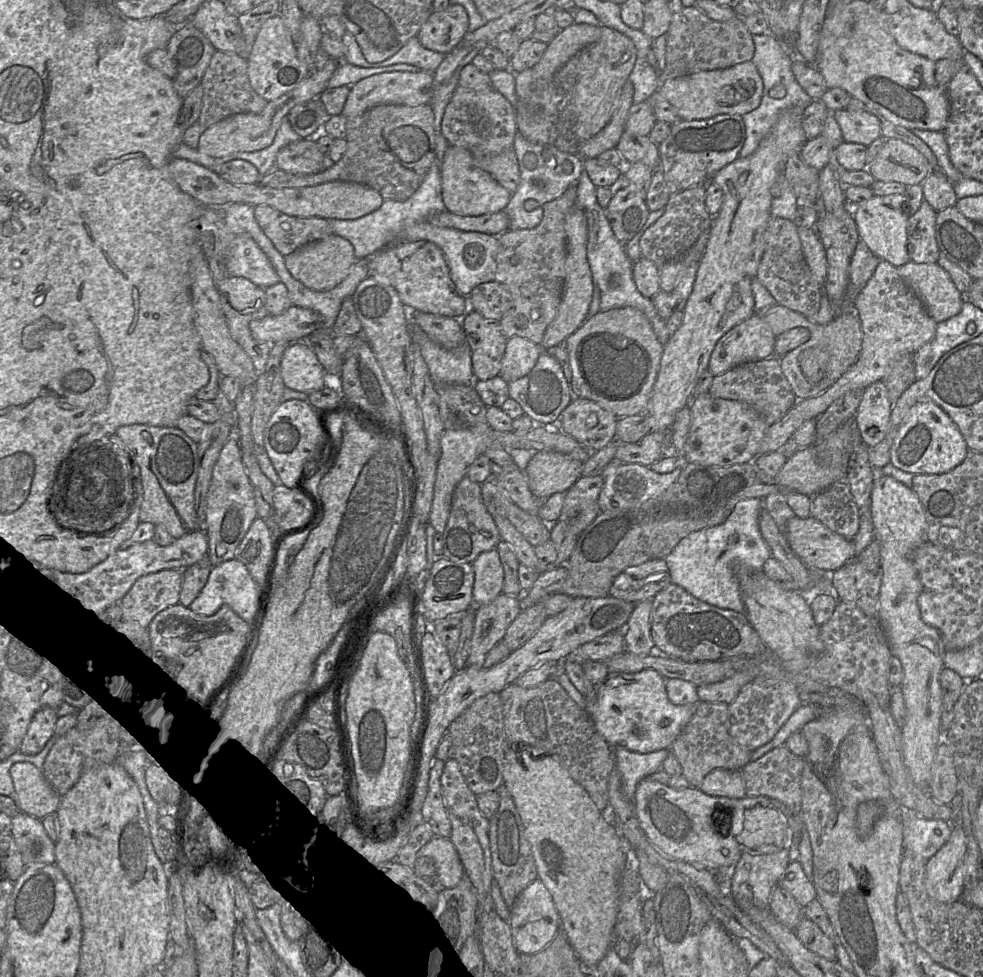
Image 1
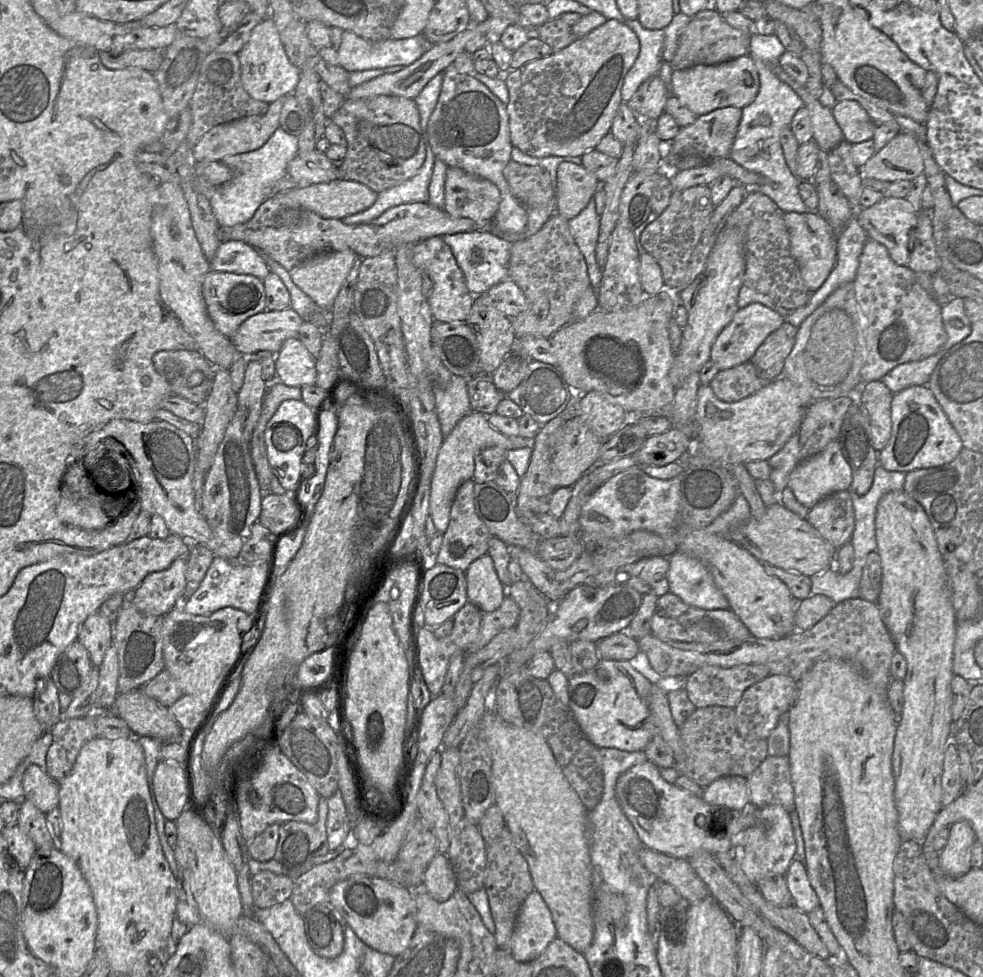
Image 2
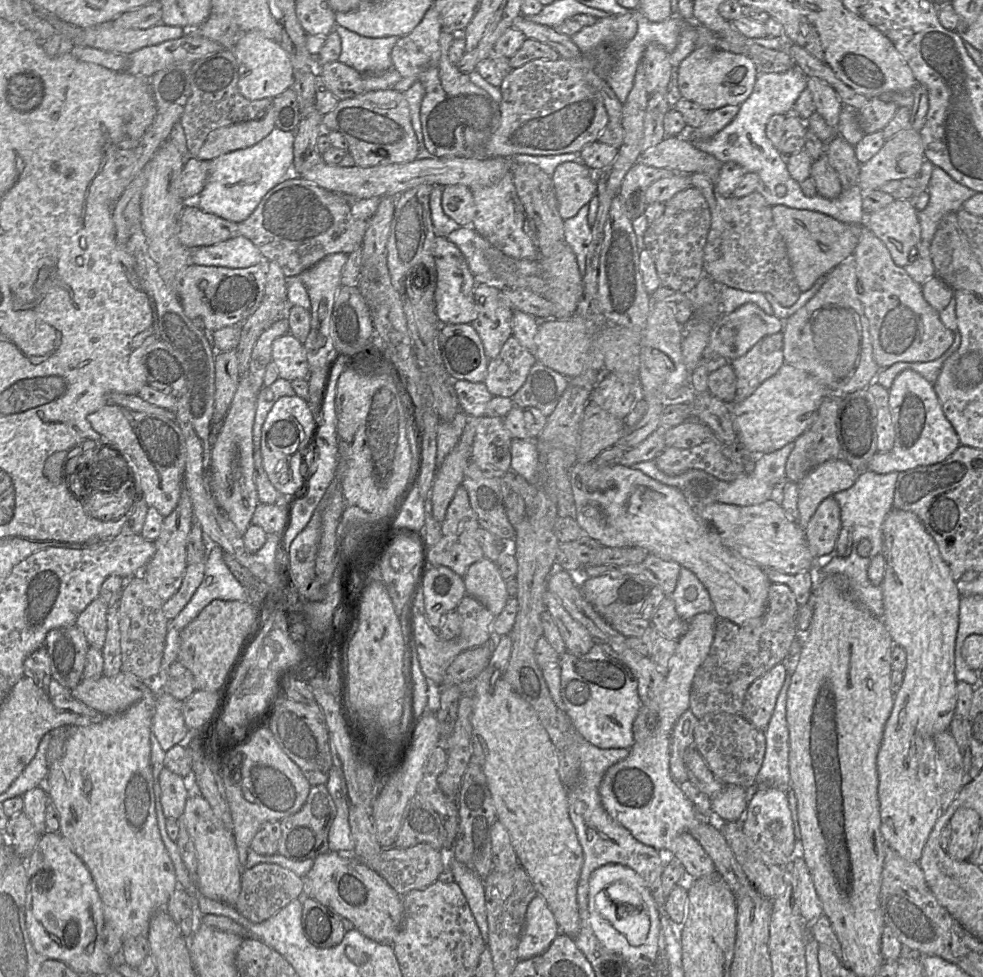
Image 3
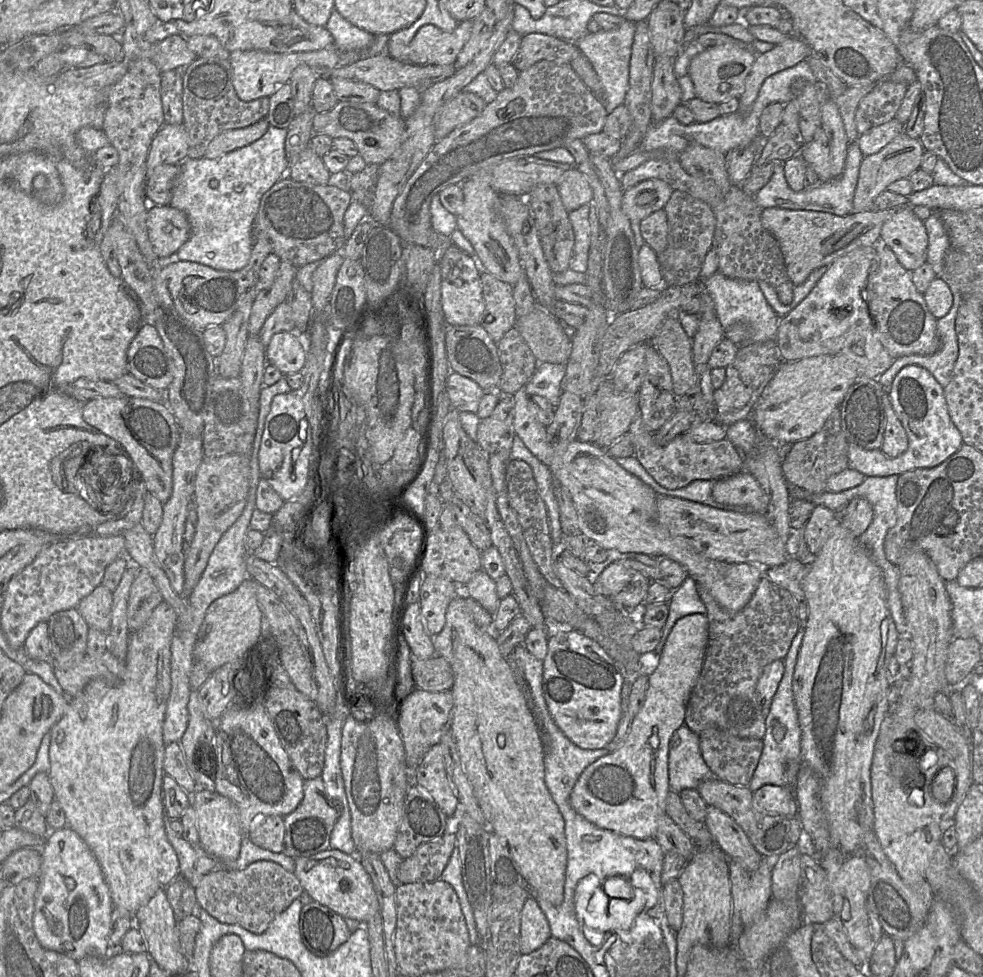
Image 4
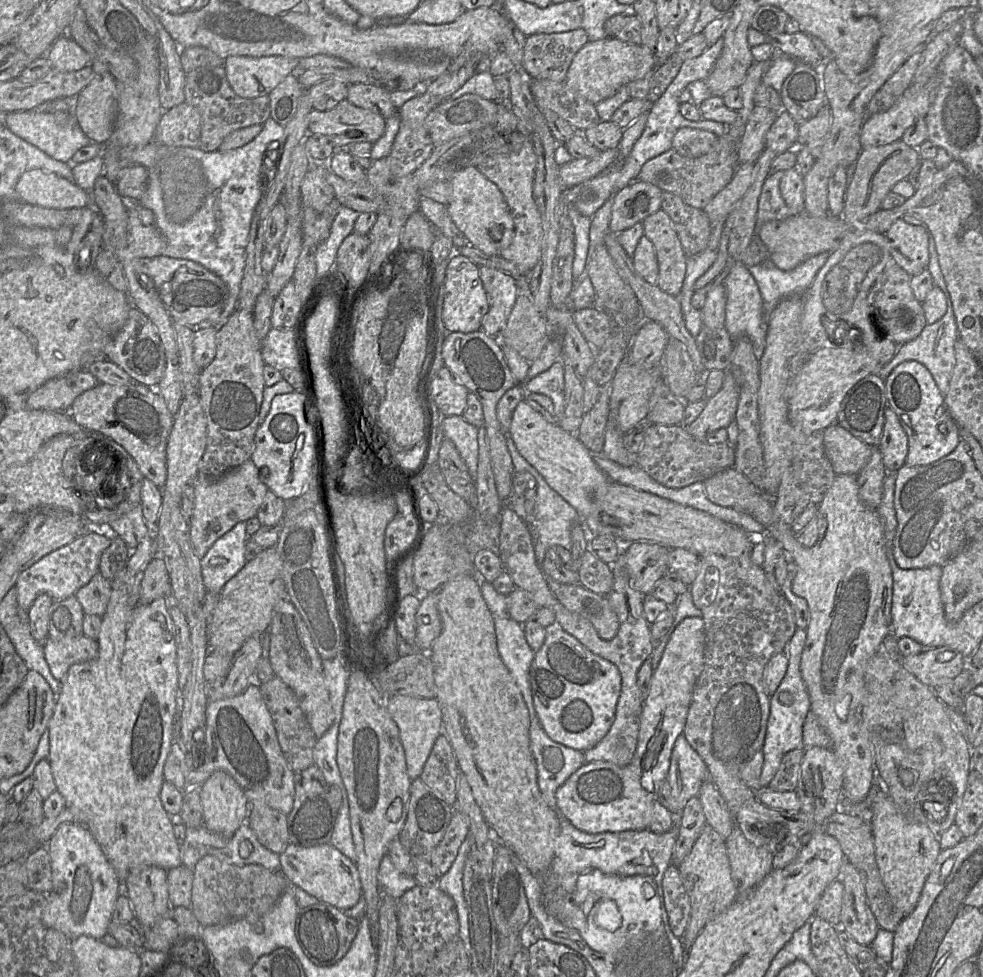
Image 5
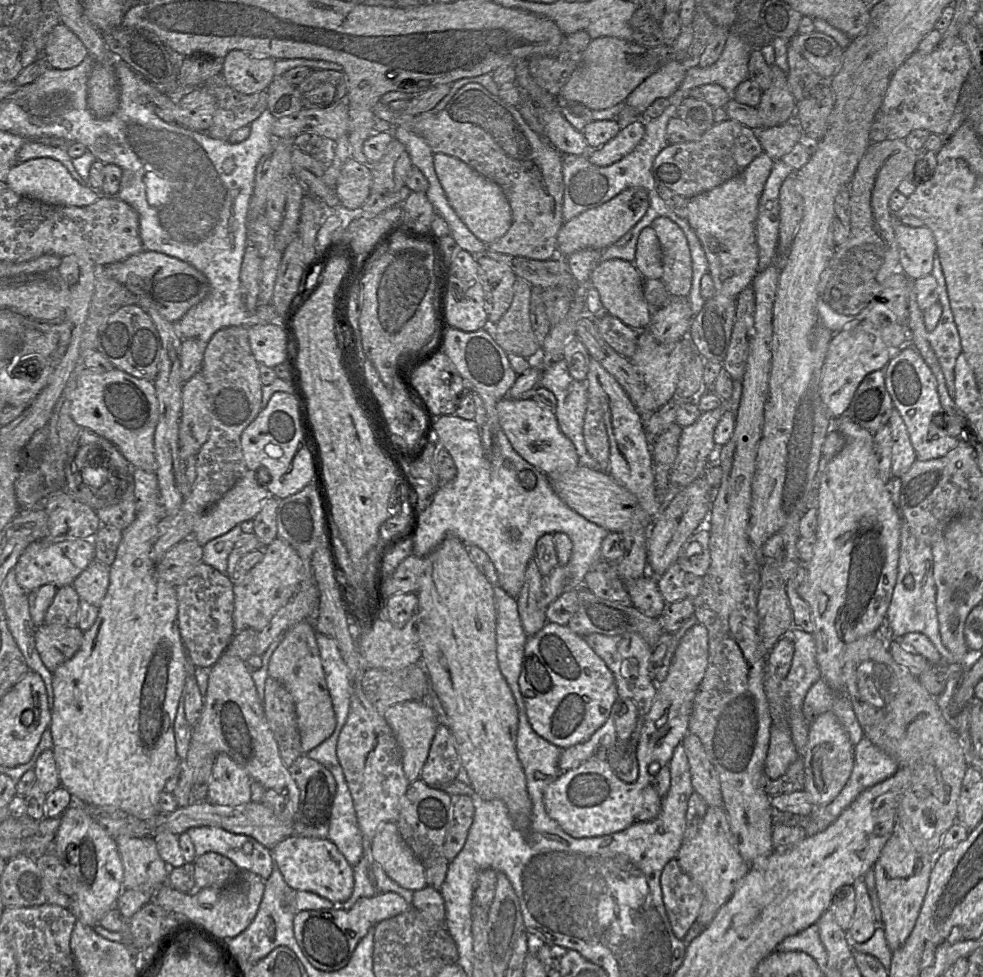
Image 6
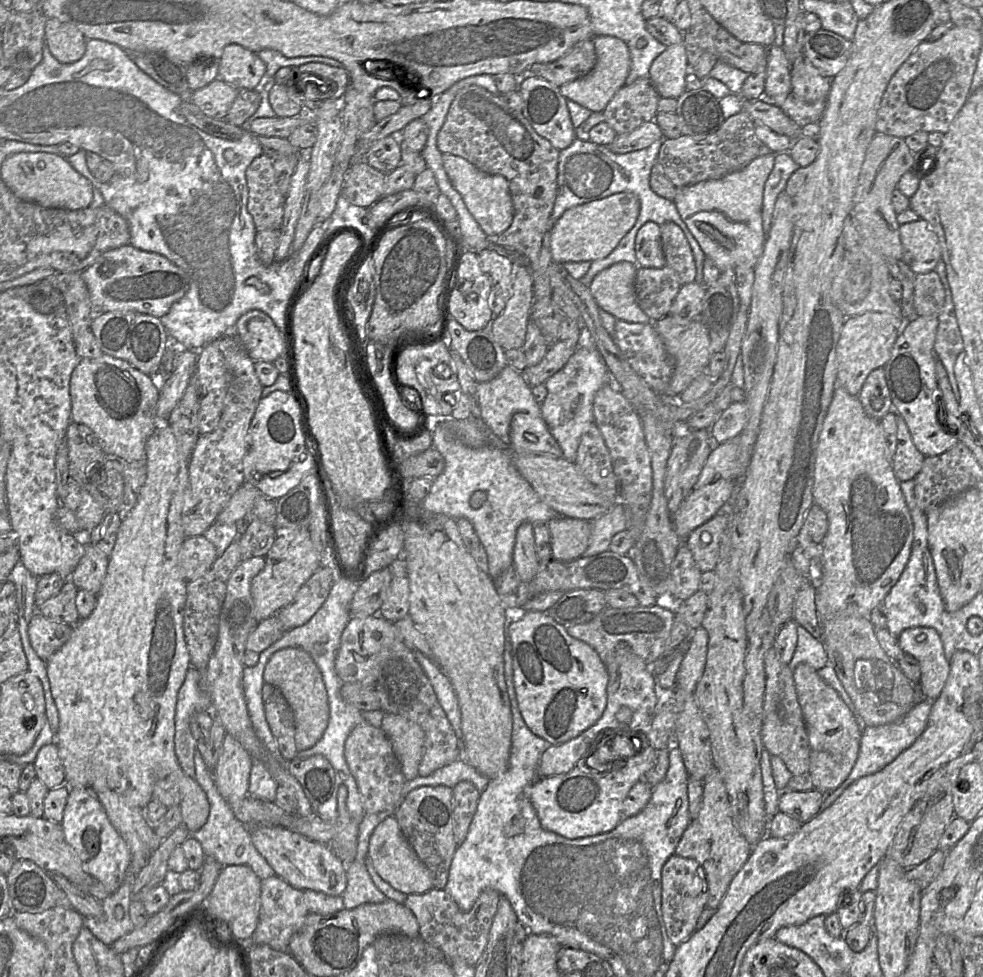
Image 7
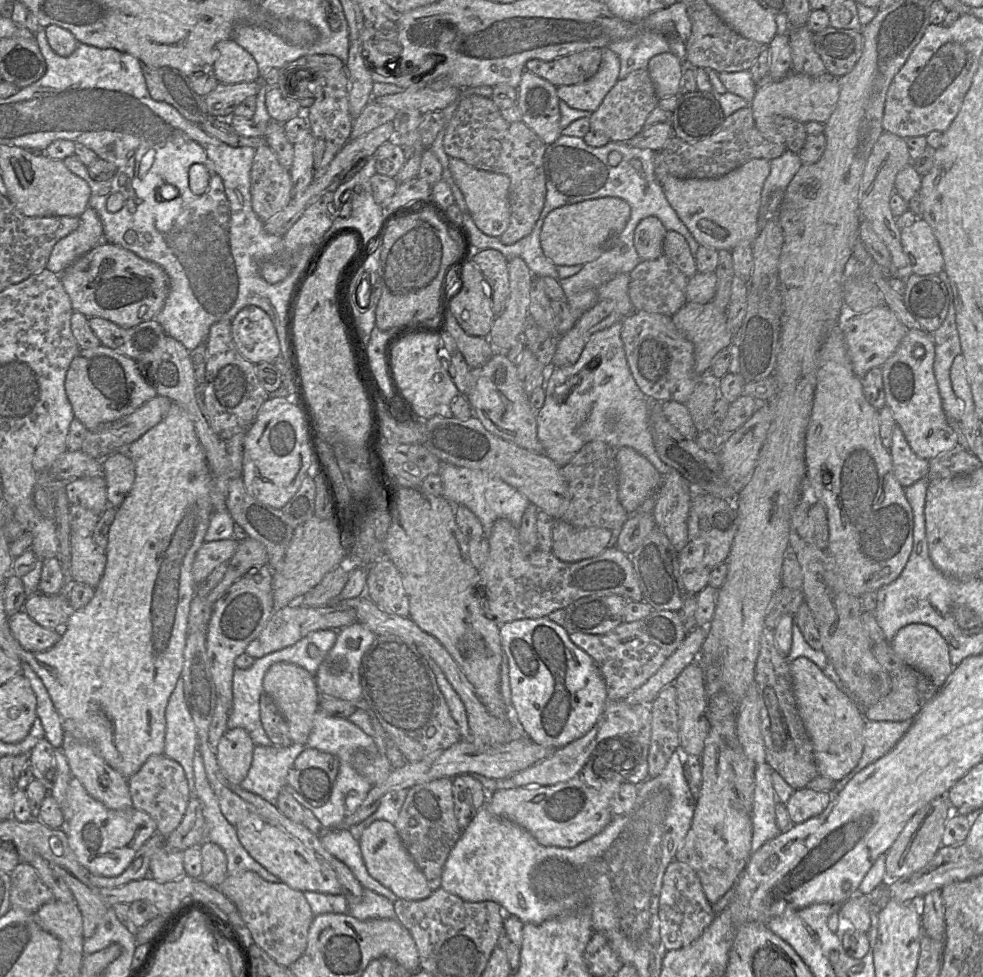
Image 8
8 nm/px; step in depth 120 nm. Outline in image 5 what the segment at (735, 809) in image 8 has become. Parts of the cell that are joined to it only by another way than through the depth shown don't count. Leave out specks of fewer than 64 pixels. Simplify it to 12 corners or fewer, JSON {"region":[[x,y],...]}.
{"region":[[708,824],[678,869],[689,949],[735,901],[726,841]]}

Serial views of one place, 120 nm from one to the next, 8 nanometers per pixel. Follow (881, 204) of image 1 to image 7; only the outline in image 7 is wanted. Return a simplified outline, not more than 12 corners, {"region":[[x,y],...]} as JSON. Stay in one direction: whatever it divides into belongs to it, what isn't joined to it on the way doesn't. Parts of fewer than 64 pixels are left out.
{"region":[[924,219],[900,225],[903,260],[934,271],[939,239]]}

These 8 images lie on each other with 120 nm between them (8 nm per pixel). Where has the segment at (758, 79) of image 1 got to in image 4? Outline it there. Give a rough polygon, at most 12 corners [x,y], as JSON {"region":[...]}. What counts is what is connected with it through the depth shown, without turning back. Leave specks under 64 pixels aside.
{"region":[[705,48],[688,70],[696,97],[739,98],[755,51]]}

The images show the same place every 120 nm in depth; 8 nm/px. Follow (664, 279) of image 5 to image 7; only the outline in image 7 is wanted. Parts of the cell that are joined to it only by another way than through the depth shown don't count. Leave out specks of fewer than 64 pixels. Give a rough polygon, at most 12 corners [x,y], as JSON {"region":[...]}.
{"region":[[660,225],[667,265],[682,286],[694,282],[696,264],[683,230]]}

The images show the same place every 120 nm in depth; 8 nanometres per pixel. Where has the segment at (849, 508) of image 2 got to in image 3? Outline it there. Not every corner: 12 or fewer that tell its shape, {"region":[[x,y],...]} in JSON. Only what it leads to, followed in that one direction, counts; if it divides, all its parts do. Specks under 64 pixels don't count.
{"region":[[825,498],[805,527],[815,558],[832,554],[841,511]]}

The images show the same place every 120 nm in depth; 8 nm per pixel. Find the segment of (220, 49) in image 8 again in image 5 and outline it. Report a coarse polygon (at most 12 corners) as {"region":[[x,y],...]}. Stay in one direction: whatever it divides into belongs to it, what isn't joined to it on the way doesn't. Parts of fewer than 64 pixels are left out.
{"region":[[233,55],[223,66],[233,91],[268,95],[298,58]]}

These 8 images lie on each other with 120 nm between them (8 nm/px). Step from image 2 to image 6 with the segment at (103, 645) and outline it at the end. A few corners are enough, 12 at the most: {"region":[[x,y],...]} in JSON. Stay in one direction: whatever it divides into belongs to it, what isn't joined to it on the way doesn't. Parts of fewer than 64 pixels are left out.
{"region":[[93,559],[72,585],[99,608],[109,586],[109,566]]}

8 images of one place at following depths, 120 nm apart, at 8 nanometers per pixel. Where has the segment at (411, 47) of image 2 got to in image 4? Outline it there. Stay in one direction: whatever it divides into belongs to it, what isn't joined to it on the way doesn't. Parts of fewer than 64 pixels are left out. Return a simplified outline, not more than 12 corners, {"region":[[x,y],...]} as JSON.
{"region":[[335,9],[325,27],[340,52],[366,50],[375,36]]}

